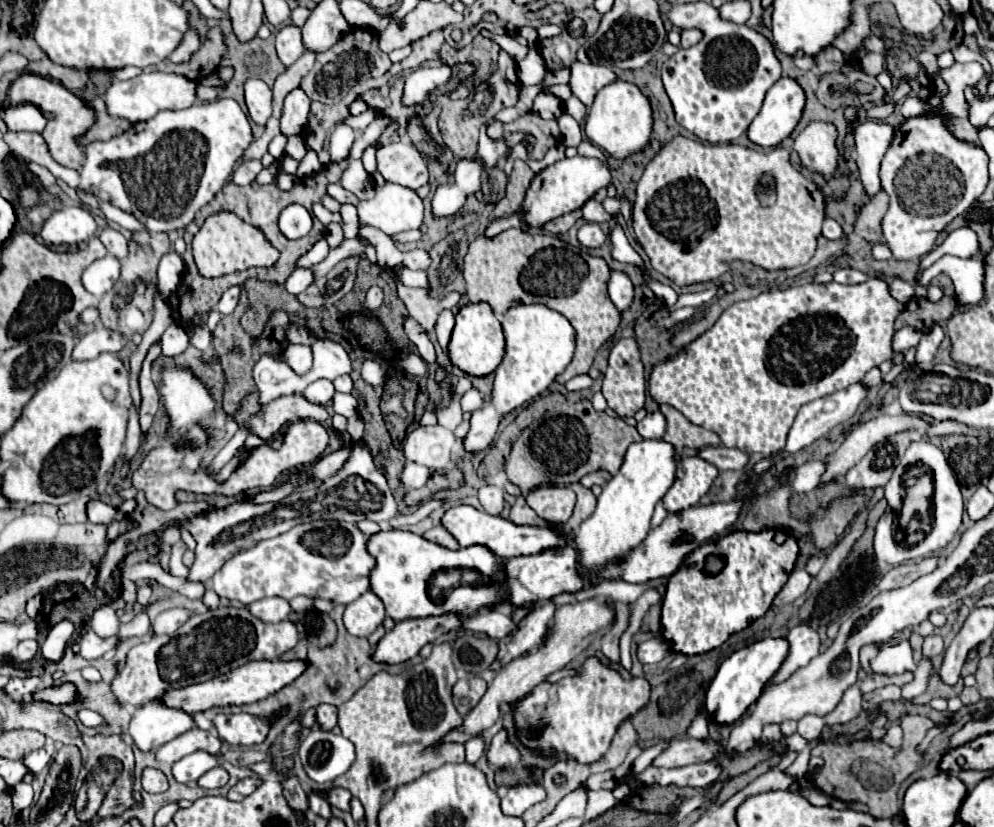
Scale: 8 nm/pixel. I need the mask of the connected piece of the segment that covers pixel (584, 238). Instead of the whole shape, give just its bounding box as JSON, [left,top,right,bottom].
[578,222,606,248]

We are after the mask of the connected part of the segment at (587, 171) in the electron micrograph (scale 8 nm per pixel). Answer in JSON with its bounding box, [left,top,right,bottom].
[522,158,610,228]

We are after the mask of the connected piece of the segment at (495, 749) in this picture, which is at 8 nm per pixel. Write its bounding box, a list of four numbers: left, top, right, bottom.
[486,730,520,768]

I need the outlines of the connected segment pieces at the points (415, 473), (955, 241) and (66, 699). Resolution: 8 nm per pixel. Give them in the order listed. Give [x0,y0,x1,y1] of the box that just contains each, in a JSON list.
[[402,462,434,490],[914,226,978,296],[32,684,76,704]]

